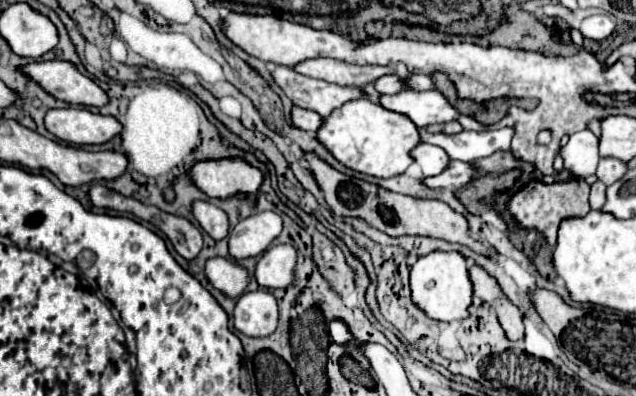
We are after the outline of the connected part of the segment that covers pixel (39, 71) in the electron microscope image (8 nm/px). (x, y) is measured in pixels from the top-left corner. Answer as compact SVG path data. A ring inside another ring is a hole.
M67 60L53 62L31 62L25 66L31 80L37 80L49 94L69 104L83 106L105 106L109 104L107 92L97 86L91 78L83 76L75 64Z

